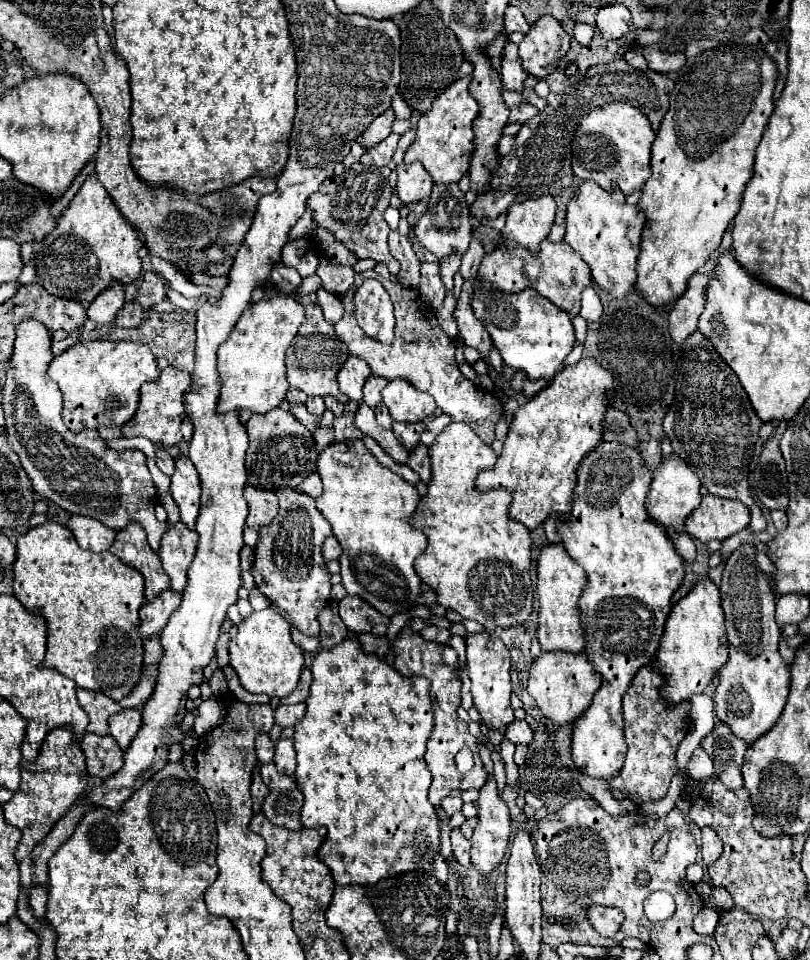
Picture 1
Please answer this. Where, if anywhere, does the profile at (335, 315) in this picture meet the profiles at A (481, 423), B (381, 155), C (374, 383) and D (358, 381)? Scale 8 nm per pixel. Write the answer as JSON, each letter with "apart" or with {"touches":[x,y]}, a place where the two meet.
{"A":{"touches":[343,309]},"B":"apart","C":"apart","D":"apart"}

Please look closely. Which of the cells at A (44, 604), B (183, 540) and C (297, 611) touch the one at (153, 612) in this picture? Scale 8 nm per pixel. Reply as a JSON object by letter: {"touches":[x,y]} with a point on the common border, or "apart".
{"A":{"touches":[140,621]},"B":{"touches":[176,590]},"C":"apart"}

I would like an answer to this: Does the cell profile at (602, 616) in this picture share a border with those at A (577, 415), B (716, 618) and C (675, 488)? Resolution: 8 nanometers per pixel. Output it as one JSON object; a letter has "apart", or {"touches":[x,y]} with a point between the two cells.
{"A":{"touches":[576,478]},"B":{"touches":[663,633]},"C":{"touches":[645,508]}}

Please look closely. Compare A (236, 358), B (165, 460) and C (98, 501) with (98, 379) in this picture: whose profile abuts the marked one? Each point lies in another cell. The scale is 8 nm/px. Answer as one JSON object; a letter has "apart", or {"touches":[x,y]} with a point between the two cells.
{"A":"apart","B":"apart","C":{"touches":[62,402]}}

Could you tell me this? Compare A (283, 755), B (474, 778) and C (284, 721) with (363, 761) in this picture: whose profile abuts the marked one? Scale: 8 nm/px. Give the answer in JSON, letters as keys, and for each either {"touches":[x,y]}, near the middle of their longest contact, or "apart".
{"A":{"touches":[294,756]},"B":{"touches":[431,730]},"C":{"touches":[304,715]}}

